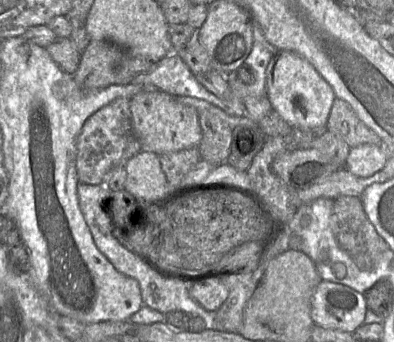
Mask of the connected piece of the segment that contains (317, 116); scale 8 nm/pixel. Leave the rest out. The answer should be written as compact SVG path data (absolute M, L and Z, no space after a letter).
M277 50L266 70L267 96L272 108L293 128L327 129L335 94L330 84L304 57L287 50Z

